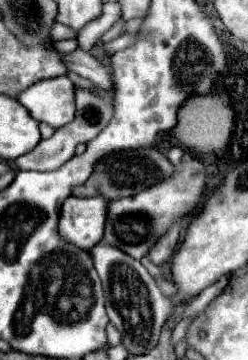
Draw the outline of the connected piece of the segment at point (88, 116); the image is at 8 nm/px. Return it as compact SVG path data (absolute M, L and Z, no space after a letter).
M76 89L76 117L72 123L60 127L50 139L42 139L30 153L24 153L16 159L18 169L34 169L34 171L54 171L60 169L70 157L74 157L74 149L78 143L92 141L112 119L112 103L110 99L102 99L90 91Z

